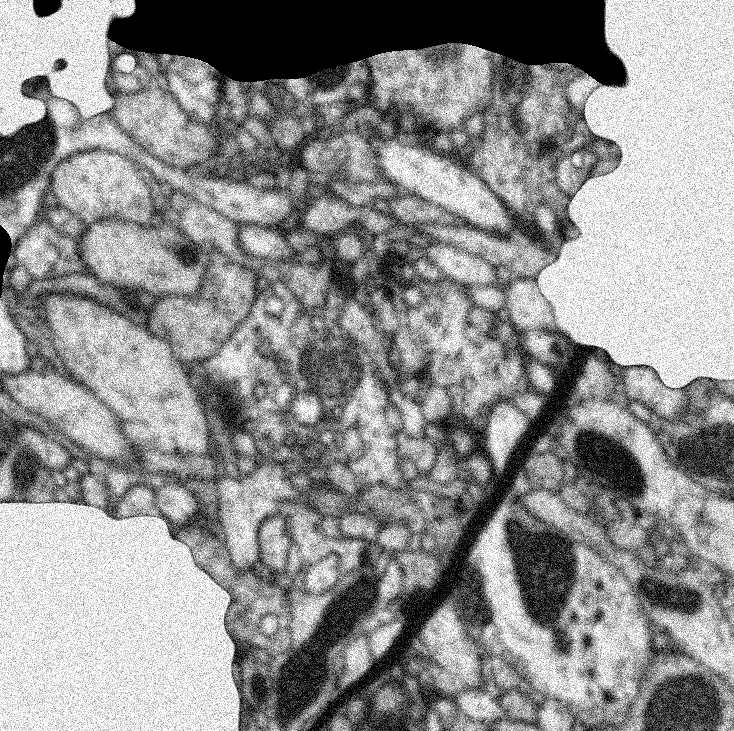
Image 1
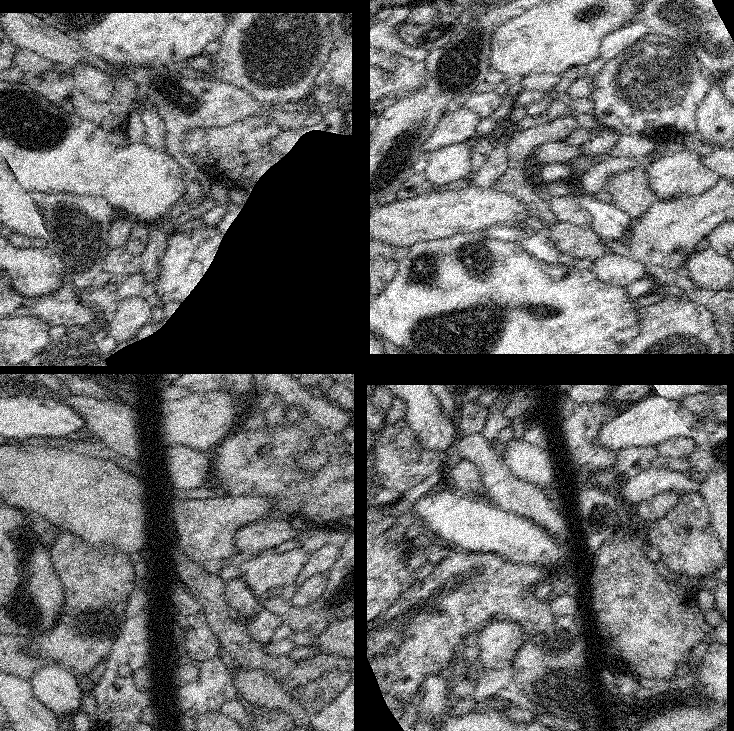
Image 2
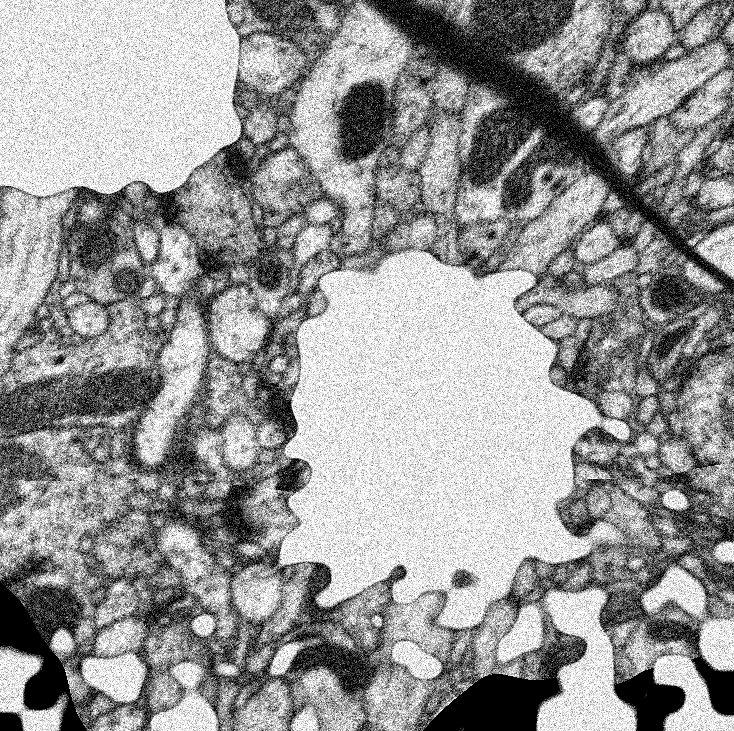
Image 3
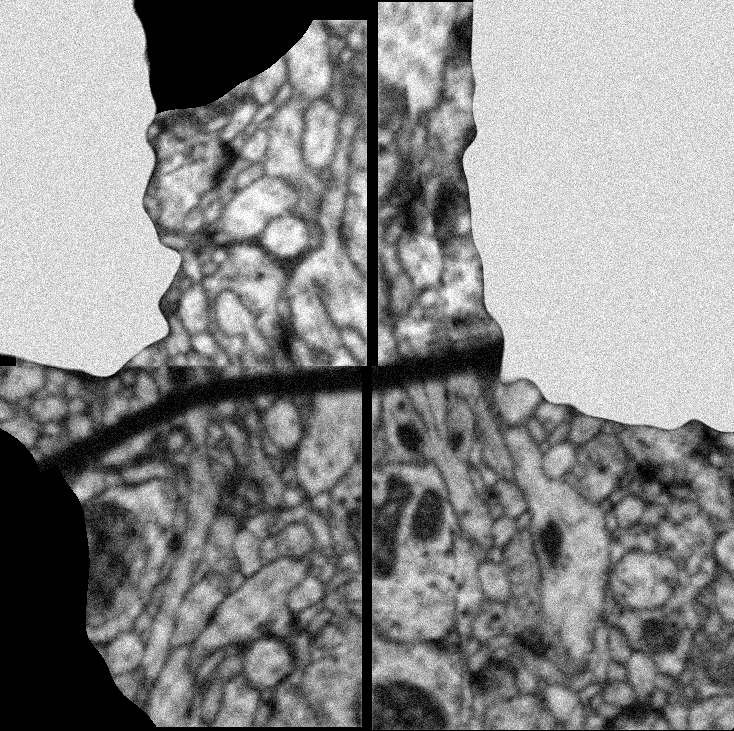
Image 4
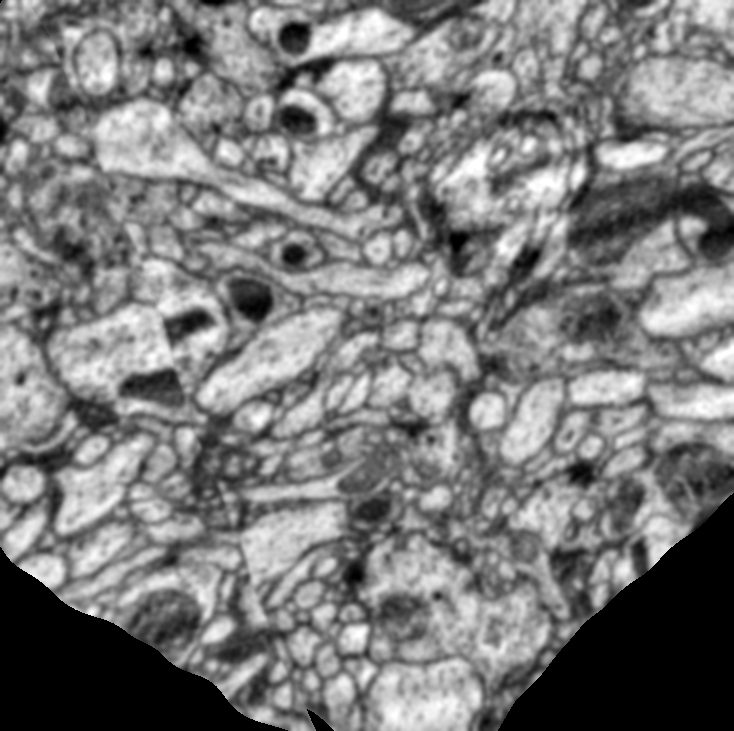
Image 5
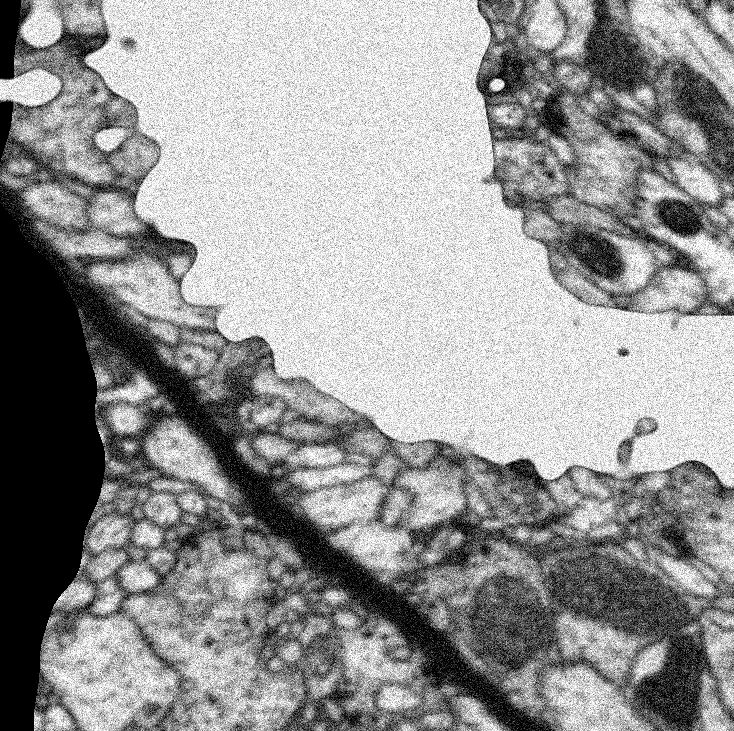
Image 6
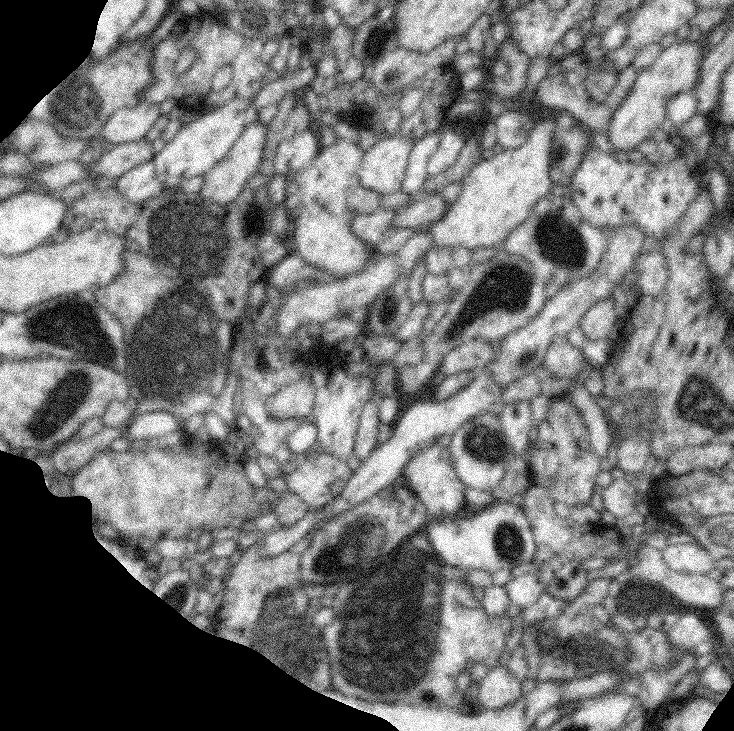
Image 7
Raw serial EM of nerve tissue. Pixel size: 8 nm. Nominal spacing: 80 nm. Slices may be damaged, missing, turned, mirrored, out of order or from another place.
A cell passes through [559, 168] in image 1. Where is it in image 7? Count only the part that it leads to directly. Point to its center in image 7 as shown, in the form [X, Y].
[498, 690]

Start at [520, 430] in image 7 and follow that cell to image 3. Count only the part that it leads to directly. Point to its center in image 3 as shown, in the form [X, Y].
[311, 274]

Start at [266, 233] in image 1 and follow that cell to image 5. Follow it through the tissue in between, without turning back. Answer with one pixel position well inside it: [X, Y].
[616, 155]

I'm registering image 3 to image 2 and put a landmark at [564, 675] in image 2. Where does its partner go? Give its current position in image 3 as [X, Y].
[109, 260]

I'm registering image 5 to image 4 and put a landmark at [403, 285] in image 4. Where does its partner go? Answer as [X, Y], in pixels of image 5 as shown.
[445, 309]

